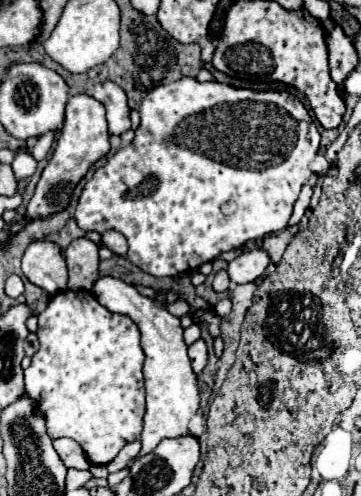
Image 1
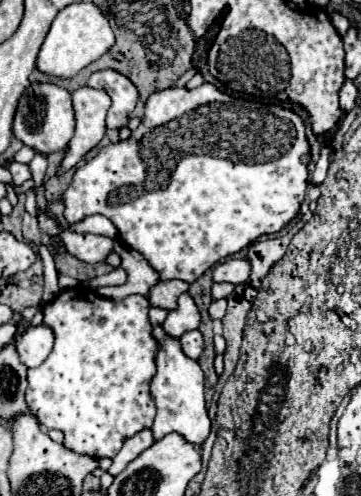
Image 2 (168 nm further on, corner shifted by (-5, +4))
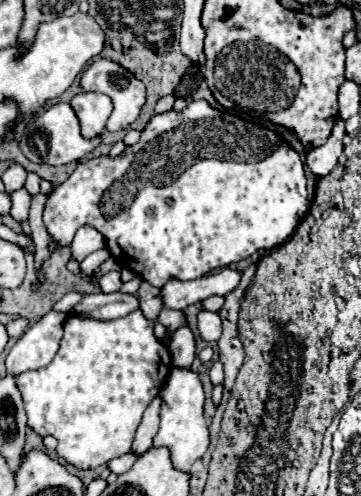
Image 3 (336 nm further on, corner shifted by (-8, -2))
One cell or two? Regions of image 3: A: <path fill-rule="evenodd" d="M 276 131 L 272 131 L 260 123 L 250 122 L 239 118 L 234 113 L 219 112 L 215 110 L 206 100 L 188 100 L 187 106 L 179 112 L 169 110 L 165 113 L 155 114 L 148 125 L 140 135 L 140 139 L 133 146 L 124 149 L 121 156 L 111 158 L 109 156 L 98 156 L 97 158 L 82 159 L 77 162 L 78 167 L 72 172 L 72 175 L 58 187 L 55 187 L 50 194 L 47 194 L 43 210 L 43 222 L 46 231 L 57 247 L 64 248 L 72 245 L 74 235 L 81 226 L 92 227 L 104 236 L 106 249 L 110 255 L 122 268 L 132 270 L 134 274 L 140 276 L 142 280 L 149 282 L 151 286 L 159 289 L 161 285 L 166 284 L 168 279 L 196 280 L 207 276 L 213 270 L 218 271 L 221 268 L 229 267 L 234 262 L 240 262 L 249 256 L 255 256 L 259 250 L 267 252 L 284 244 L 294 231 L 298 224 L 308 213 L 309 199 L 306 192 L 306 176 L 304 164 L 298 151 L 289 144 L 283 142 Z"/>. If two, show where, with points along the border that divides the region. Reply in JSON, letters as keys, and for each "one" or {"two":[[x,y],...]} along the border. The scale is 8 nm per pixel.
{"A":"one"}

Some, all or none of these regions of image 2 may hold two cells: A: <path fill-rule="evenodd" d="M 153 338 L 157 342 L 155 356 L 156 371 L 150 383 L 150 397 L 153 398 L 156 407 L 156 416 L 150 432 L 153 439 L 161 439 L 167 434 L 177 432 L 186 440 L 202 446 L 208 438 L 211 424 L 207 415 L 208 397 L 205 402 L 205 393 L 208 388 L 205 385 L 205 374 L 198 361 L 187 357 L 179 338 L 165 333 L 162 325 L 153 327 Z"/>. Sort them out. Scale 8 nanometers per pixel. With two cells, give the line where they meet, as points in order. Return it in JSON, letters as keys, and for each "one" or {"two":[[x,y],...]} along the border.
{"A":"one"}

